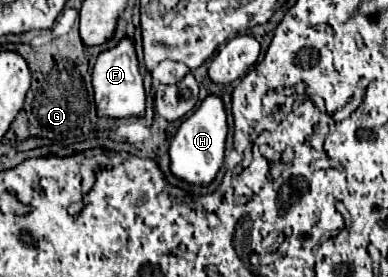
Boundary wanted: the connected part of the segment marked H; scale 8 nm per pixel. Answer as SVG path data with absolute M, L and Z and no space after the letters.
M209 95L201 103L201 107L181 123L177 135L171 141L171 147L169 147L171 173L189 185L207 187L209 183L213 183L219 169L223 167L225 137L227 137L227 115L225 115L223 103L219 97Z

